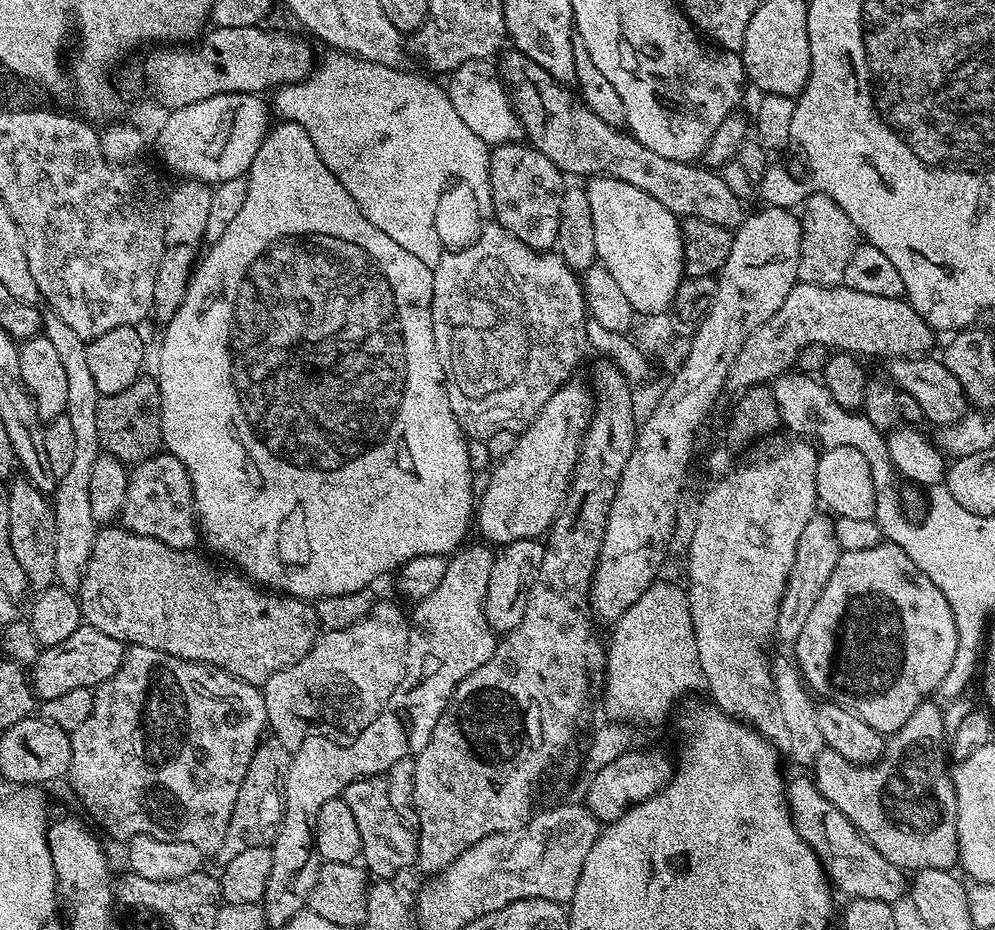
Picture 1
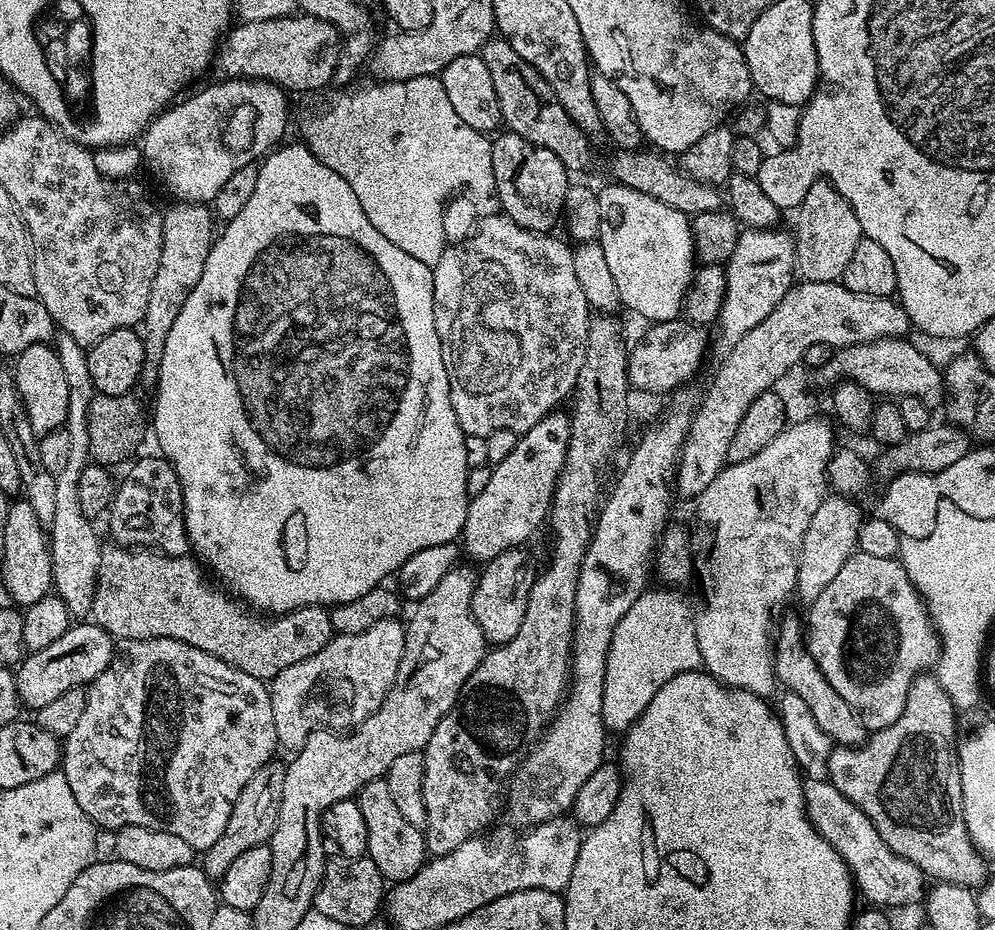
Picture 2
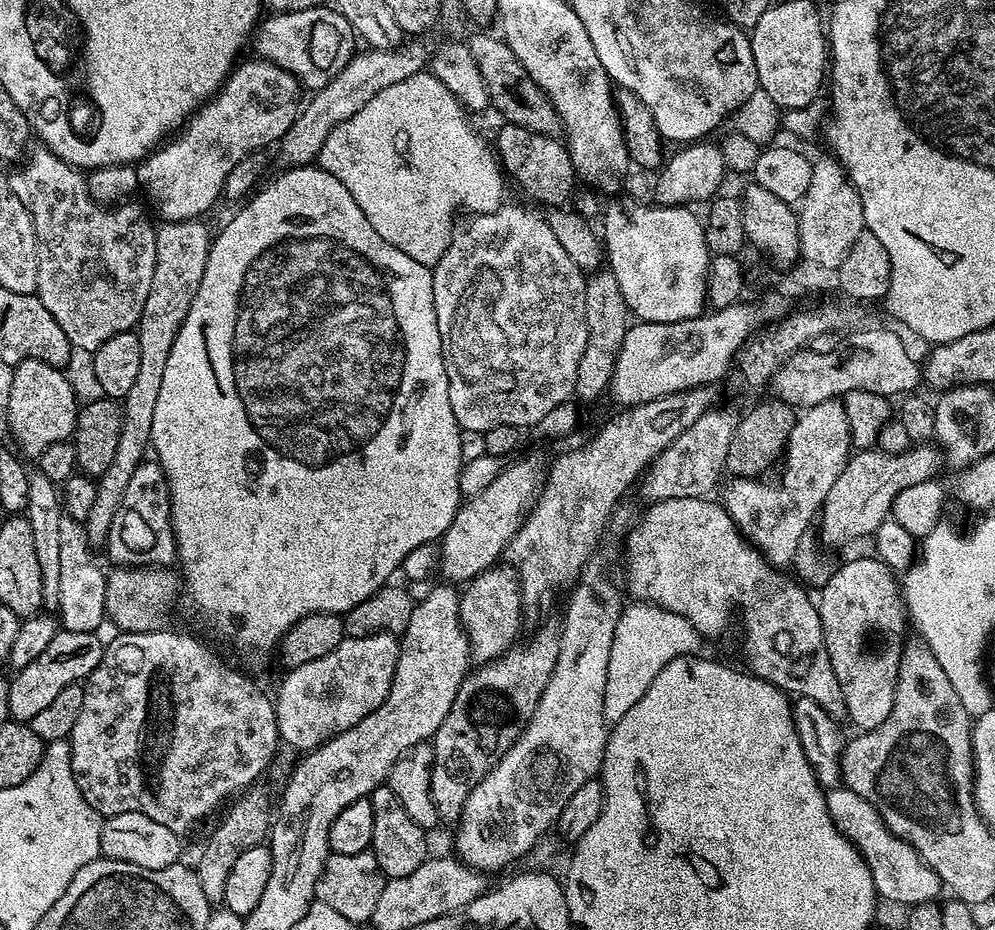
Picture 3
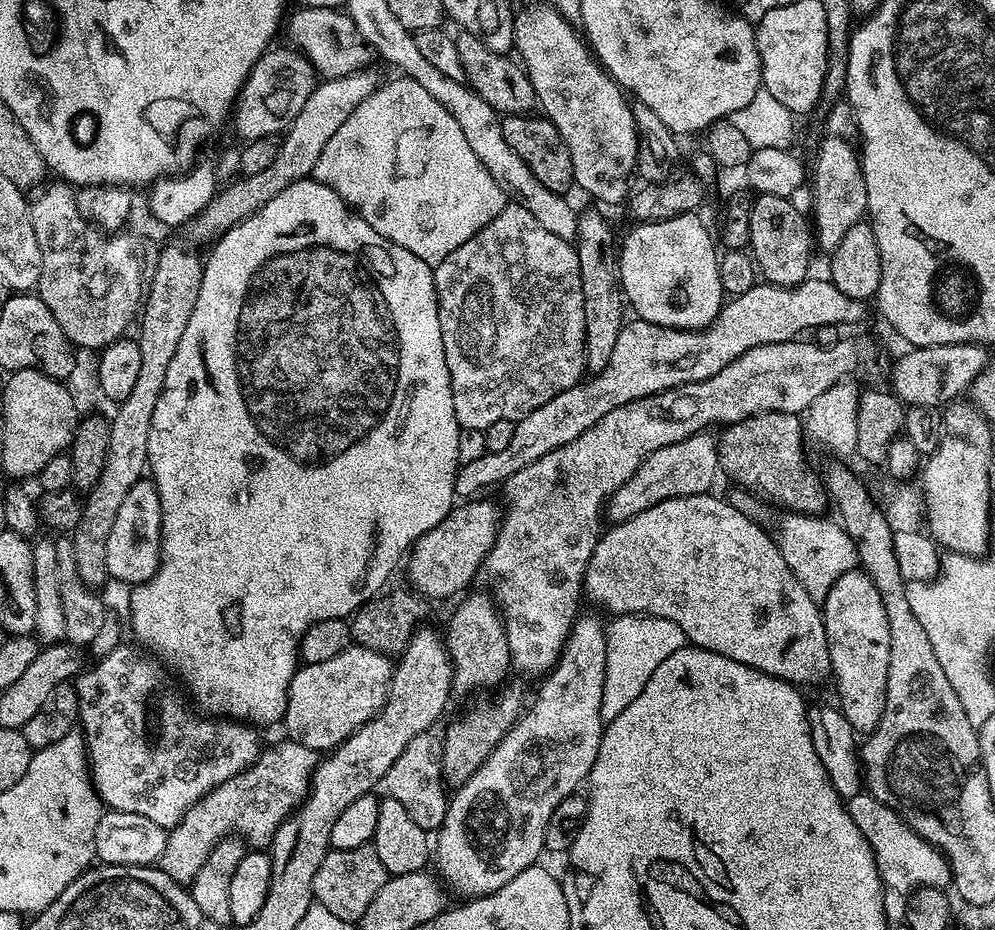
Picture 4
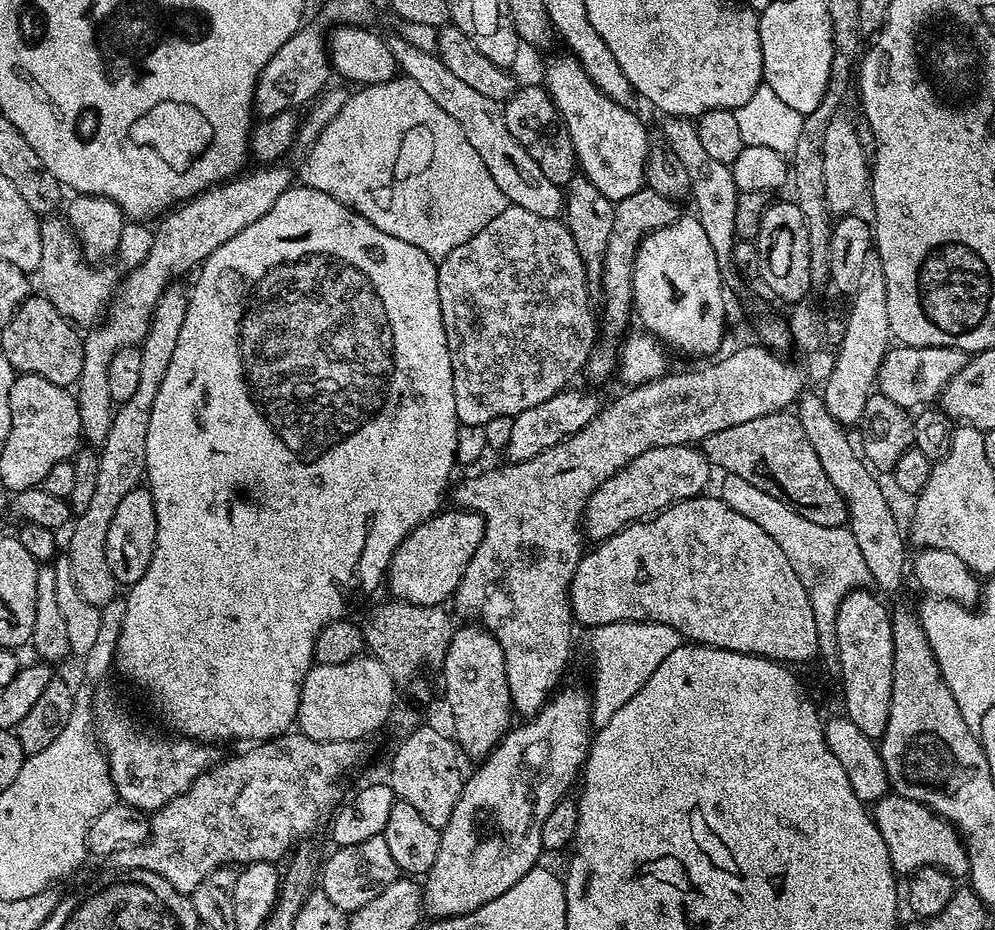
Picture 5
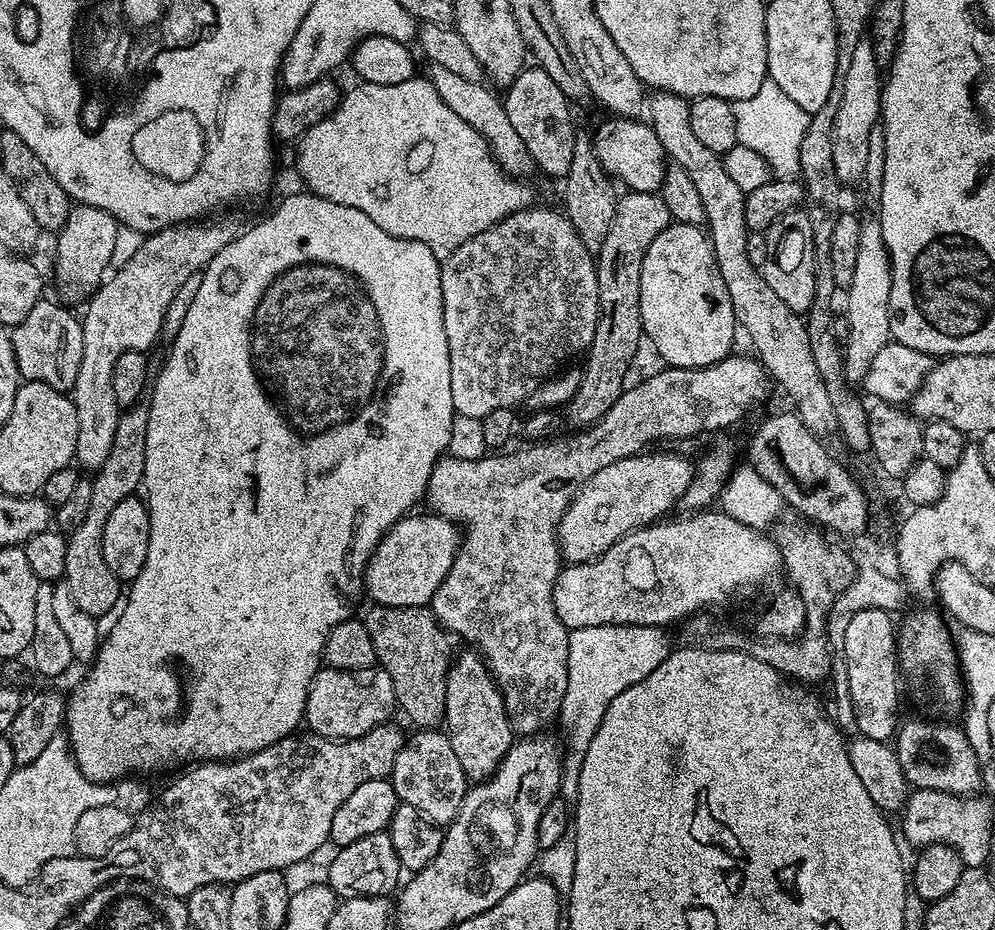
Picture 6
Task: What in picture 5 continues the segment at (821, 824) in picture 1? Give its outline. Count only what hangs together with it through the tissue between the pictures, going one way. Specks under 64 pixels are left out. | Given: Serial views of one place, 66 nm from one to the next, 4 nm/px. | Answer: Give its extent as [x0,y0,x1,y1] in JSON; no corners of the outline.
[871,794,968,878]

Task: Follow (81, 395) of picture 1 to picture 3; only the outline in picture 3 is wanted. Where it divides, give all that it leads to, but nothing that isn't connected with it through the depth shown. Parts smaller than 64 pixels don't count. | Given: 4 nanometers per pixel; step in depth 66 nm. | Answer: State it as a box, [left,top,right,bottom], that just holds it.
[58,514,108,633]

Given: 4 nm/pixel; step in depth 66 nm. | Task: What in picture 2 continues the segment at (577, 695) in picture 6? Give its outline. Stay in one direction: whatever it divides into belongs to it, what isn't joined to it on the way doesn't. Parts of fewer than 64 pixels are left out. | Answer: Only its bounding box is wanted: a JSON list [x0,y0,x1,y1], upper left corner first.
[600,586,701,733]

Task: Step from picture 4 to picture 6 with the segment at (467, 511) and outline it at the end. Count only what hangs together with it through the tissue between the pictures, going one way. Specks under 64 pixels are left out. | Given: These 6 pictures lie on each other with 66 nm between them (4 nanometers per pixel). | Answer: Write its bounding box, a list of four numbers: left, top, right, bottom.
[364,515,462,608]

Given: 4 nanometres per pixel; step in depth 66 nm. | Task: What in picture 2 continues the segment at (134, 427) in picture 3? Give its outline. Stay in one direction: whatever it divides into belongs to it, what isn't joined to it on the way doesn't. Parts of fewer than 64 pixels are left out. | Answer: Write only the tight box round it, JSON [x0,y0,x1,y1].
[142,202,214,385]

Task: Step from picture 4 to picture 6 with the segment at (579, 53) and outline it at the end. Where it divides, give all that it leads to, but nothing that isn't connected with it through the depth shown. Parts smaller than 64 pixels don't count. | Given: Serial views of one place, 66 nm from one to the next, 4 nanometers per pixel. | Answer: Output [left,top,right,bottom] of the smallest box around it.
[594,118,666,193]

